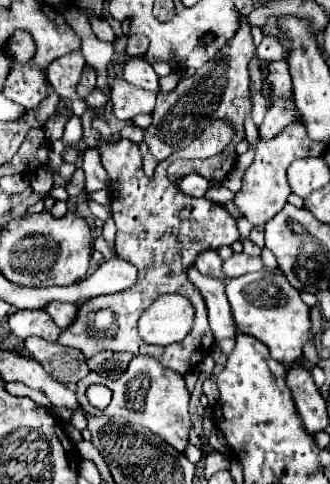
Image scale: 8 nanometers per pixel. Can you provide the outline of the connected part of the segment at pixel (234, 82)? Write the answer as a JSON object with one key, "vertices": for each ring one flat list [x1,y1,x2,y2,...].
{"vertices":[[242,18,240,30,236,32,230,46,226,46,220,54,220,60,210,60,198,72,186,80,180,80,176,90,160,92,156,100,156,108,152,112,152,126,144,130,144,140,150,146,150,152,156,160,164,160,174,152,180,152,192,138,202,134,206,126,216,120,230,122,234,128,234,138,244,138,244,116,250,112,250,76,248,76,248,62,256,56,256,46,250,36,250,26]]}

